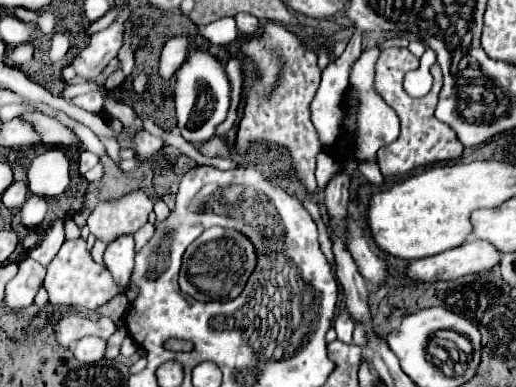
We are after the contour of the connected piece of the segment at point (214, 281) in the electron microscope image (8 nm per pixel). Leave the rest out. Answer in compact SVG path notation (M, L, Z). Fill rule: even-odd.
M209 227L197 237L183 253L183 265L179 273L179 287L189 297L209 303L209 301L231 301L239 291L243 291L251 271L257 265L257 253L253 243L247 241L239 231L225 227Z

